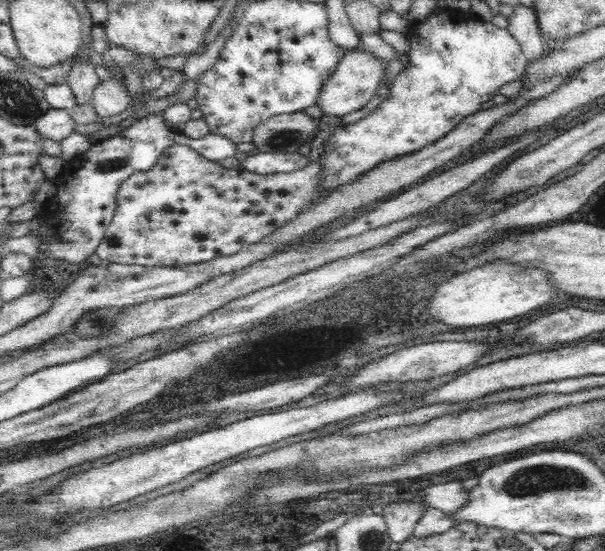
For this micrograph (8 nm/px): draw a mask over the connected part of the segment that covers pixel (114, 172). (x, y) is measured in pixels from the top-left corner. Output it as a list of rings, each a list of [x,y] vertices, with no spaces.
[[[165,110],[139,118],[118,136],[93,142],[93,146],[81,156],[66,162],[53,180],[55,194],[43,204],[43,212],[39,214],[43,224],[32,233],[43,239],[38,248],[40,252],[44,252],[49,259],[70,263],[85,262],[88,257],[94,257],[95,249],[113,222],[120,184],[135,172],[147,172],[167,148],[187,145],[213,162],[235,157],[239,152],[238,143],[229,137],[209,135],[189,139],[185,134],[169,131],[166,121]]]

